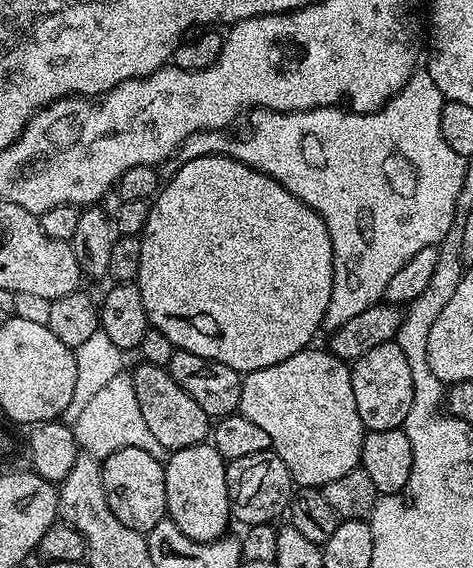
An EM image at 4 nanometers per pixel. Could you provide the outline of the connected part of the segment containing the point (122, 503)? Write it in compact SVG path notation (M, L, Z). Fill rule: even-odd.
M122 448L103 459L102 488L106 488L110 512L114 512L126 528L134 528L138 533L147 535L154 524L165 521L168 505L164 462L150 456L150 452L142 452L142 448Z

